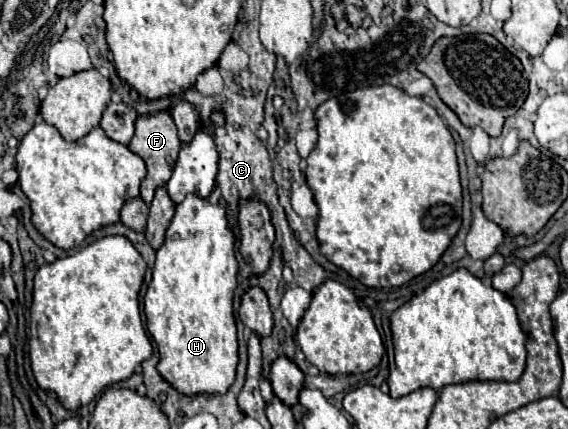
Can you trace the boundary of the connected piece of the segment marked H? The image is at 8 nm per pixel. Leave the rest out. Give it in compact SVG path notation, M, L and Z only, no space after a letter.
M187 196L175 208L165 242L157 250L153 280L145 294L147 330L159 348L157 370L181 396L225 394L235 382L235 288L237 260L223 204Z

